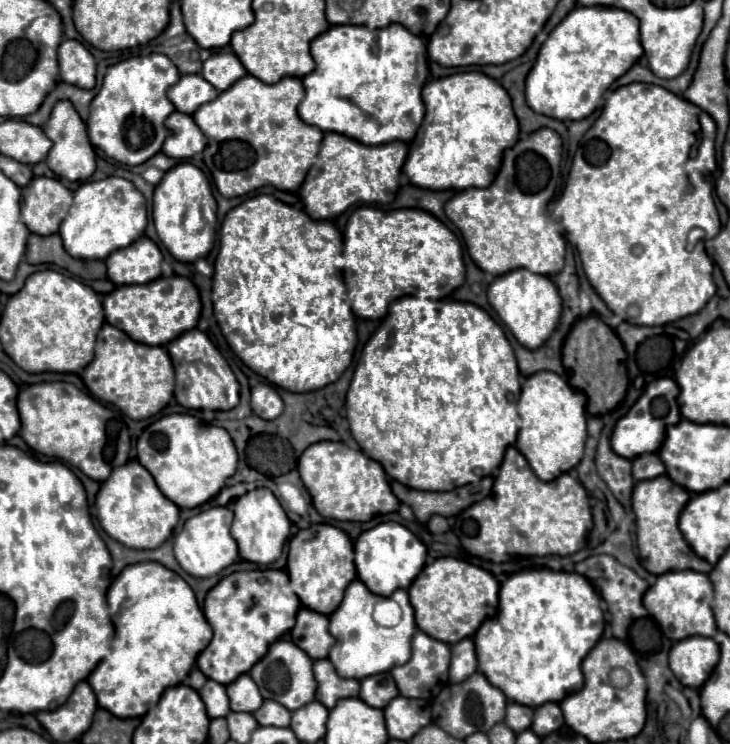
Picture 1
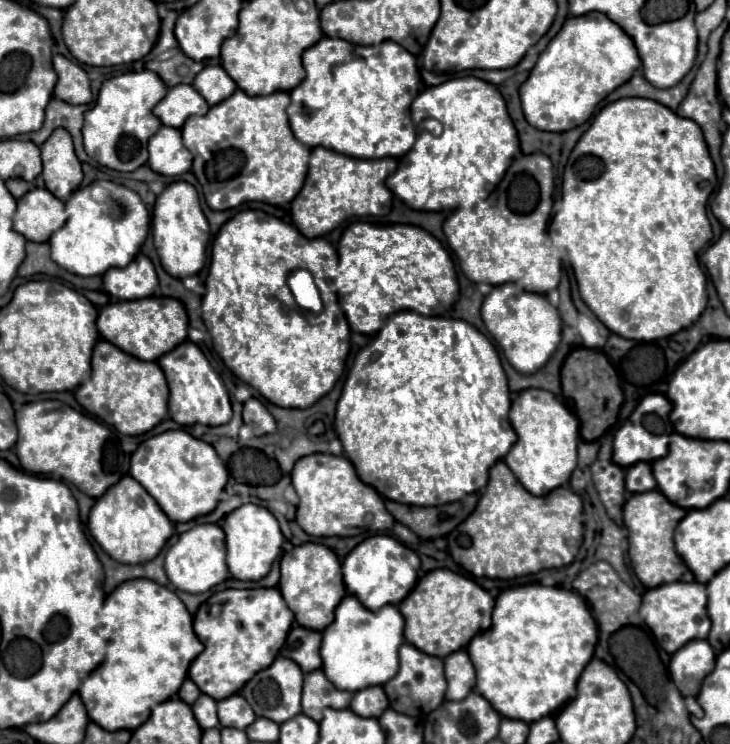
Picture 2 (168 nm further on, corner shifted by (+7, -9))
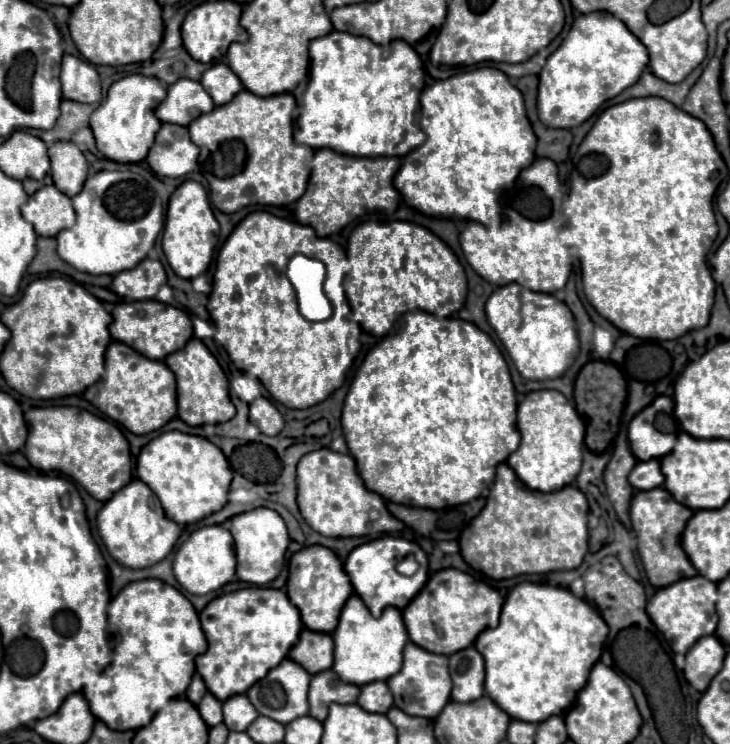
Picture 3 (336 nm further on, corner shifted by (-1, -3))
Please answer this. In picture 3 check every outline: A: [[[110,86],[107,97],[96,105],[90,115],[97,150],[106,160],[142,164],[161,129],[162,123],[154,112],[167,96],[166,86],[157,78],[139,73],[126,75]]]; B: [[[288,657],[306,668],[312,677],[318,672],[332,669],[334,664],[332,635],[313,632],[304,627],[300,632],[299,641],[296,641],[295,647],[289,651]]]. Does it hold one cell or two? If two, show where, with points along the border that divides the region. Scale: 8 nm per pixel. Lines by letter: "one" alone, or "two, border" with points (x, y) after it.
A: one
B: one

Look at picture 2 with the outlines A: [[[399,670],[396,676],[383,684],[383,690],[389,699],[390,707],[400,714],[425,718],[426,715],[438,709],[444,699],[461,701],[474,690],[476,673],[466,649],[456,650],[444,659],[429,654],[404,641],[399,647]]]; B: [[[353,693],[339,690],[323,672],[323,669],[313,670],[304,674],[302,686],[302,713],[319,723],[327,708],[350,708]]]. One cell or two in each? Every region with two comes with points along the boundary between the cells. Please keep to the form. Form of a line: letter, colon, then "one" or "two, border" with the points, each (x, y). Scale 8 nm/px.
A: two, border (444, 659), (445, 679), (444, 698)
B: one

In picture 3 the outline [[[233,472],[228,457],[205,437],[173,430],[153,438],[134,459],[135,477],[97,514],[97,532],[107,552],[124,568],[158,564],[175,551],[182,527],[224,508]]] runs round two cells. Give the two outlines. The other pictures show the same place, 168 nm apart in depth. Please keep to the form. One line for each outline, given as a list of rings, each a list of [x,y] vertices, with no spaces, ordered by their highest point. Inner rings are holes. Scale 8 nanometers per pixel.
[[[173,430],[153,438],[134,459],[134,476],[157,495],[167,518],[184,527],[224,508],[233,478],[228,457],[205,437]]]
[[[133,478],[103,503],[96,518],[97,532],[107,552],[124,568],[154,566],[173,554],[182,527],[167,518],[159,499],[143,481]]]

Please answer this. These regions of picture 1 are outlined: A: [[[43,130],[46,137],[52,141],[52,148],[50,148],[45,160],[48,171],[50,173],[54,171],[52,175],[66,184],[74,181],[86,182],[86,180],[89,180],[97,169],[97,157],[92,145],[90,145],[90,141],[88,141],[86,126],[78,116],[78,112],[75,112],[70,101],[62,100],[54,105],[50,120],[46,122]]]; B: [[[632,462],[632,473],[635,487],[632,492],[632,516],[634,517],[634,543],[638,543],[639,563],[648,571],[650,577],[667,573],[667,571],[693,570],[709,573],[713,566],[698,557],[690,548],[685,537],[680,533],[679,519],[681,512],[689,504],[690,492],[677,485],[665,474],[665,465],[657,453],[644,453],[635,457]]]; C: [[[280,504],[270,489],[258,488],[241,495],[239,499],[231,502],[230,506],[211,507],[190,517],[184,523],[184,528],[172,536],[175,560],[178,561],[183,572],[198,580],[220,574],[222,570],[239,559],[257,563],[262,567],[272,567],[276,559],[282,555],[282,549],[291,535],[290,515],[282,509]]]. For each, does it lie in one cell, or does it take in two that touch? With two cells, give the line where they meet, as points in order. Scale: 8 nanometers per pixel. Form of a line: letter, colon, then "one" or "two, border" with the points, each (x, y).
A: one
B: two, border (664, 474), (649, 478), (635, 482)
C: two, border (230, 506), (233, 515), (230, 533), (237, 545), (240, 558)

